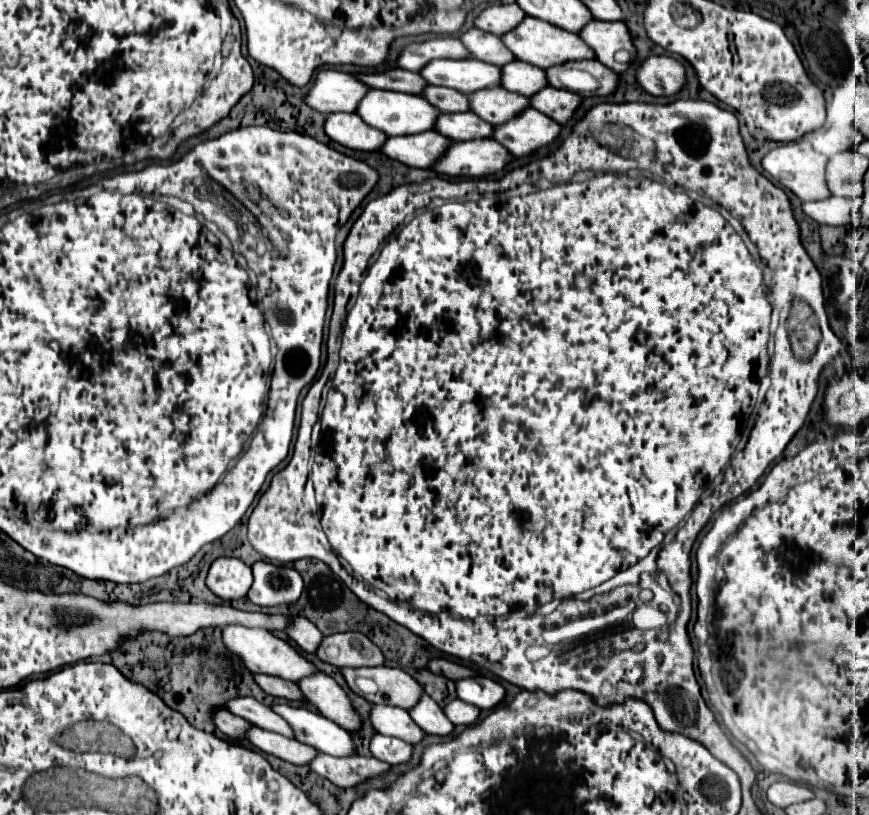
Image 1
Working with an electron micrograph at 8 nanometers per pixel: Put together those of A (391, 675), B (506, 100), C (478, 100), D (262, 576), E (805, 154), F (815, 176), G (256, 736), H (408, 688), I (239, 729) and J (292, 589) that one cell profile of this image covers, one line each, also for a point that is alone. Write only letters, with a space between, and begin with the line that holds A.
A H
B C
D J
E F
G
I

